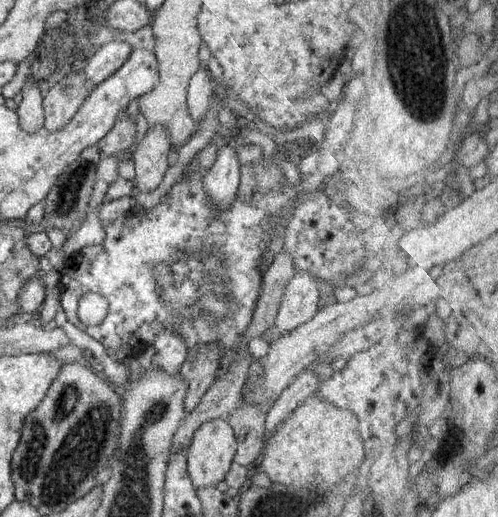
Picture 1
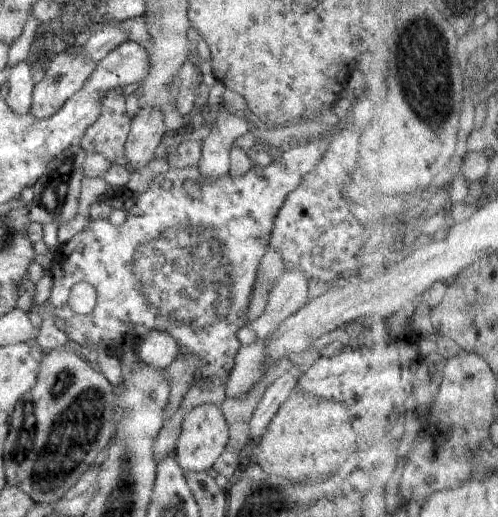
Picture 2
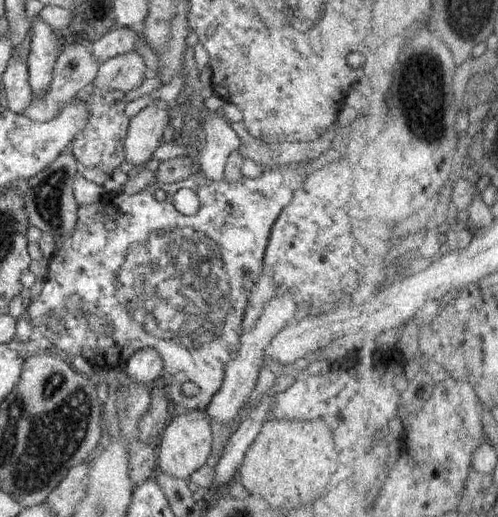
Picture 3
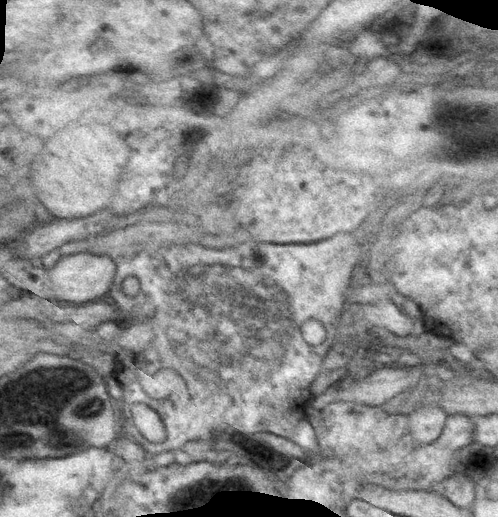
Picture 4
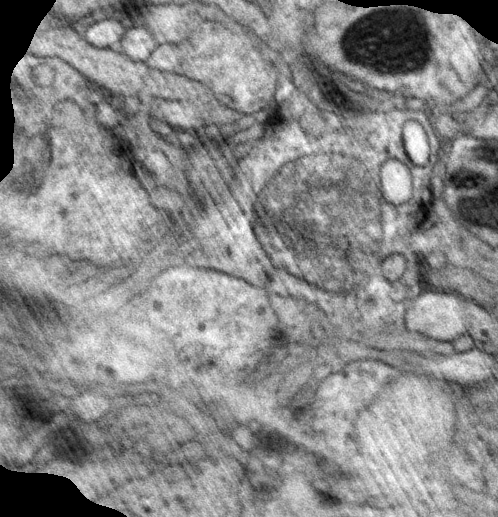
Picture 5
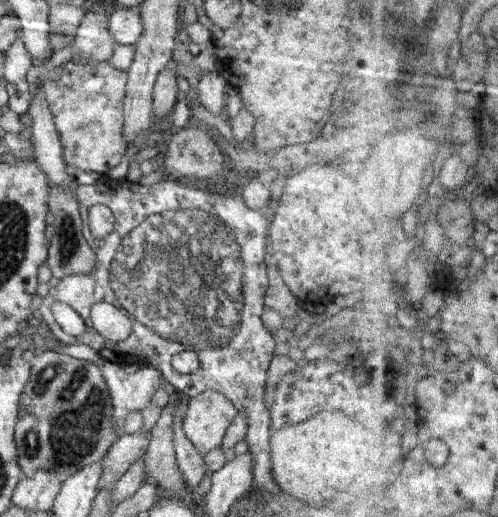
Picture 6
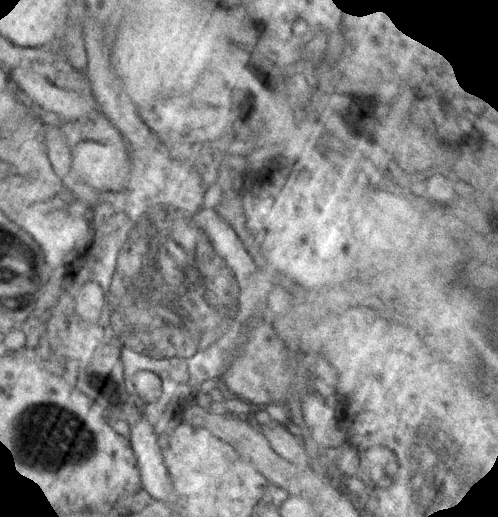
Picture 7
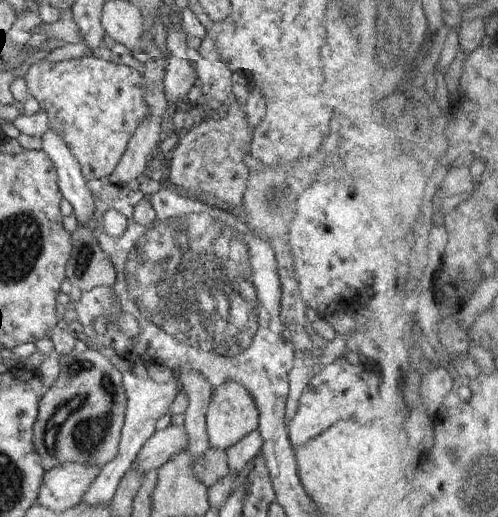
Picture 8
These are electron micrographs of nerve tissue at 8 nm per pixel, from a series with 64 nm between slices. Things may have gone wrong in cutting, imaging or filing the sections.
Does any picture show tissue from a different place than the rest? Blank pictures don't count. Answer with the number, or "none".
none

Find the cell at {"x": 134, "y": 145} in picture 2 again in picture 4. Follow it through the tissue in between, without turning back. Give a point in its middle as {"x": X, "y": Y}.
{"x": 386, "y": 383}

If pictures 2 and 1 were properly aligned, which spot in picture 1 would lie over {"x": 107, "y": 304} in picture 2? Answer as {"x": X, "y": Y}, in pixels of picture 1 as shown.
{"x": 117, "y": 315}

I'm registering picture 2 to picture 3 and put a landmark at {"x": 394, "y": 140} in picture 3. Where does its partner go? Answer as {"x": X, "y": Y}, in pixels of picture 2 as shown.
{"x": 397, "y": 118}

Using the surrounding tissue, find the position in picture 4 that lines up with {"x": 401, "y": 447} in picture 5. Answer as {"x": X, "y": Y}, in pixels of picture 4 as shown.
{"x": 75, "y": 141}

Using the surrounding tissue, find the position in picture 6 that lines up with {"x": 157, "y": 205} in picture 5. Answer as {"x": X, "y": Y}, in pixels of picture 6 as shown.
{"x": 251, "y": 127}

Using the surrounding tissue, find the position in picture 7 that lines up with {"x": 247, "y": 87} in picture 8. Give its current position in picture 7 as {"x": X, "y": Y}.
{"x": 339, "y": 398}

